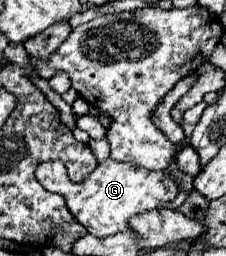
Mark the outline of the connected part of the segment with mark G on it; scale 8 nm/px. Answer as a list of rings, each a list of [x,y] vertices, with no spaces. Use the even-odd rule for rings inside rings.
[[[114,159],[100,161],[90,177],[80,183],[72,183],[68,179],[66,167],[60,161],[40,163],[36,169],[36,179],[44,189],[64,195],[68,211],[76,217],[76,221],[82,221],[86,231],[94,237],[108,237],[118,231],[128,231],[130,217],[156,209],[160,203],[174,201],[178,193],[178,187],[168,171],[148,171],[144,167],[134,167]]]

